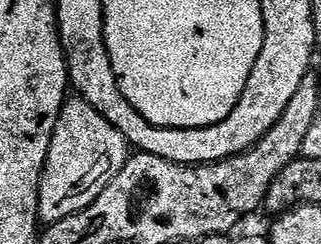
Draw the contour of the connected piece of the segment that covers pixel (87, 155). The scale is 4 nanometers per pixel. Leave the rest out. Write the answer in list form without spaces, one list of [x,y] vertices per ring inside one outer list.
[[[68,100],[59,111],[49,155],[43,164],[39,180],[39,219],[43,223],[60,221],[89,207],[113,183],[129,156],[129,142],[123,133],[114,129],[87,101],[74,100]]]

